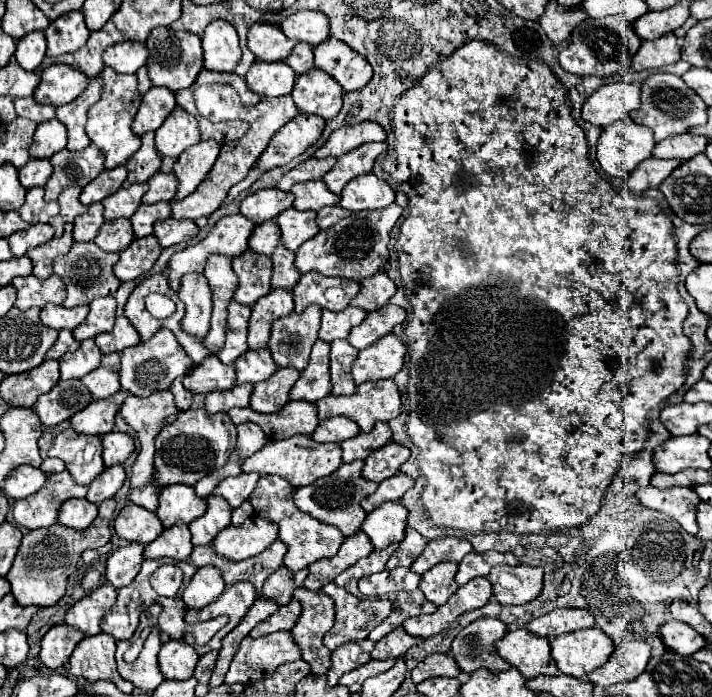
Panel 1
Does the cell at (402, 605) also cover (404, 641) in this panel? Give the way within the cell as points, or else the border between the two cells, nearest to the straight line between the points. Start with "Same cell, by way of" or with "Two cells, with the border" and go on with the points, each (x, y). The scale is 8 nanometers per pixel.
Two cells, with the border (374, 643), (378, 643), (379, 641), (381, 641), (381, 639), (389, 635), (389, 633), (391, 633), (393, 629), (402, 626)

